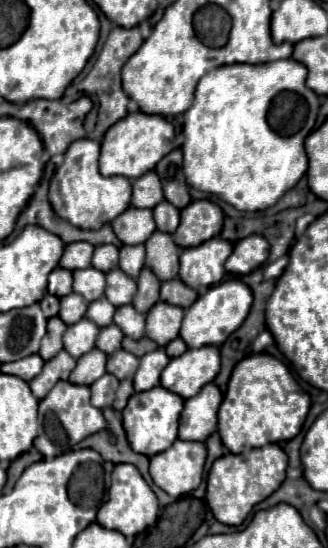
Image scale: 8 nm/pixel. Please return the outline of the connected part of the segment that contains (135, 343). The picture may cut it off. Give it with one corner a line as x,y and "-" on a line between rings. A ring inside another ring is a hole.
124,338
122,340
122,348
124,350
128,350
128,352
132,352
132,354
136,354
138,358
140,356
144,356
144,354
148,354
148,352
152,352
152,350
156,350
158,346
156,346
156,342
152,342
150,338
140,338
140,340
132,340
132,338

